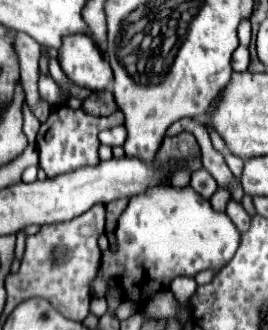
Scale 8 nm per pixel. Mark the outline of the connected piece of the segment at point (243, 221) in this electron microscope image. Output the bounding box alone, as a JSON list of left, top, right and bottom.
[226,200,250,232]

